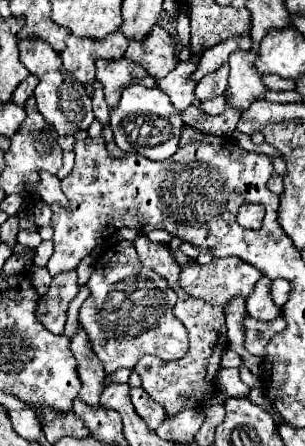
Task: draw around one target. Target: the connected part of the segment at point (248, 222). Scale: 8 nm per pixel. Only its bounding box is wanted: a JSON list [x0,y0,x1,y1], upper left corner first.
[237,203,265,229]

